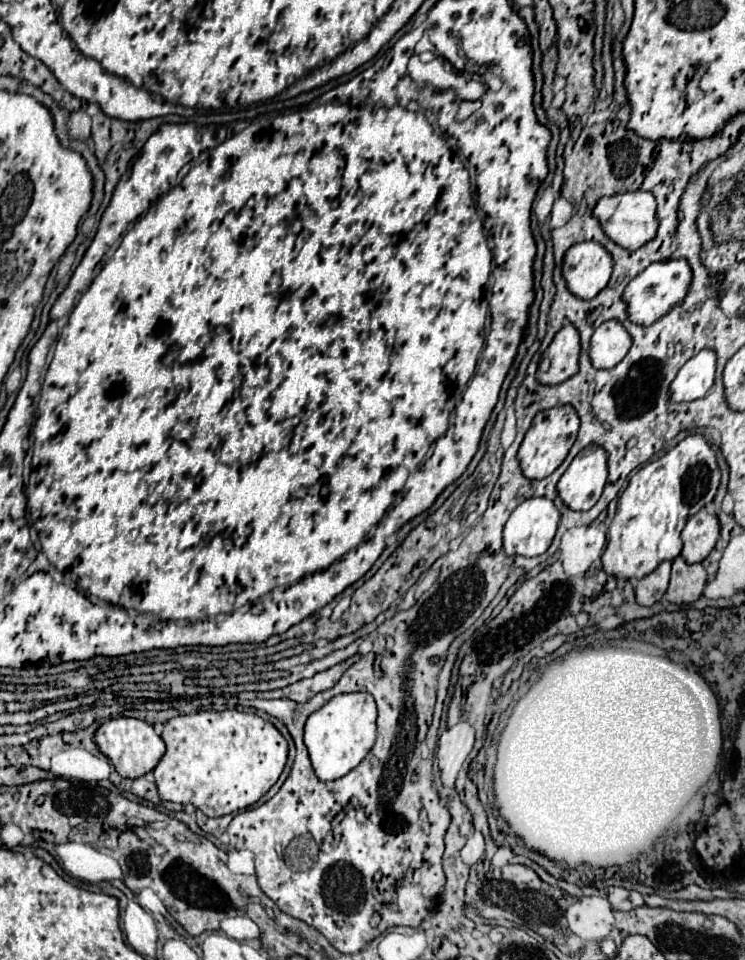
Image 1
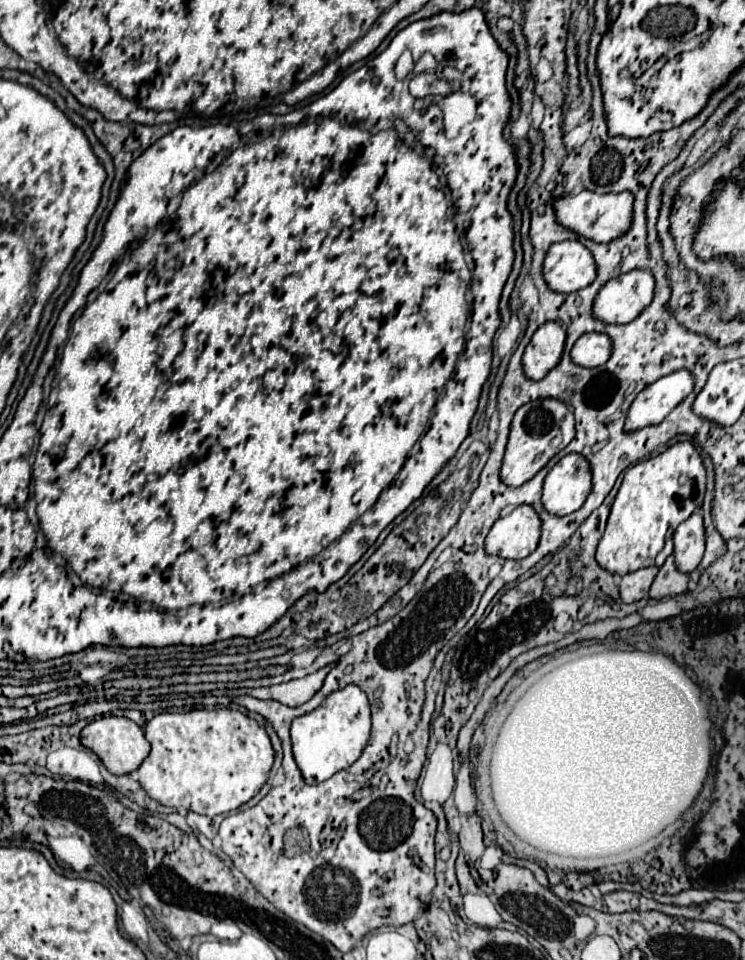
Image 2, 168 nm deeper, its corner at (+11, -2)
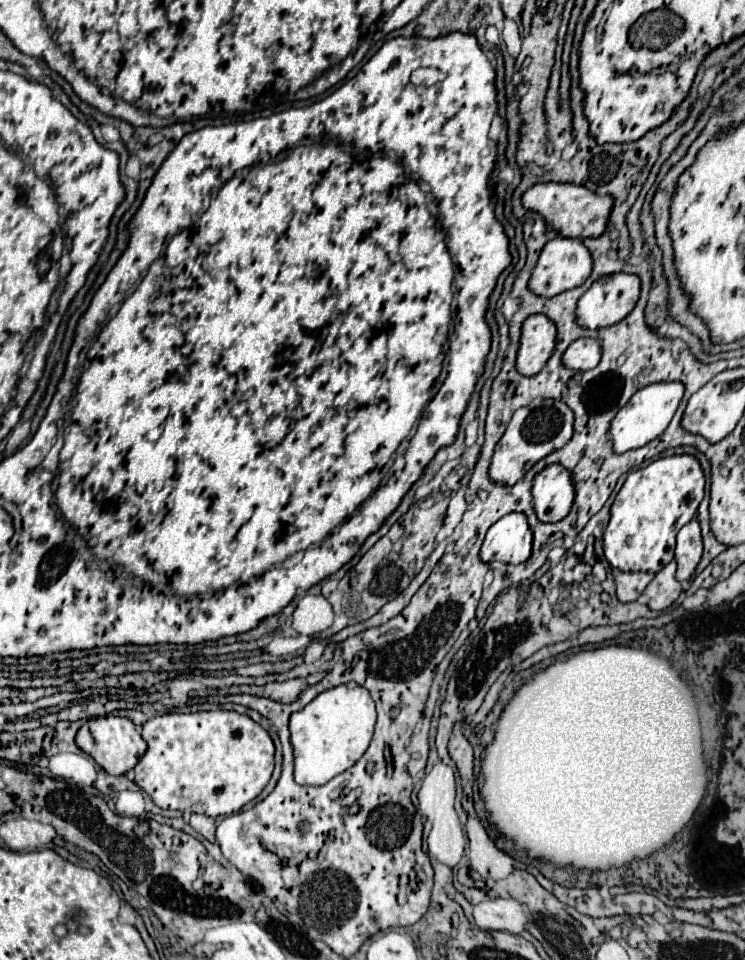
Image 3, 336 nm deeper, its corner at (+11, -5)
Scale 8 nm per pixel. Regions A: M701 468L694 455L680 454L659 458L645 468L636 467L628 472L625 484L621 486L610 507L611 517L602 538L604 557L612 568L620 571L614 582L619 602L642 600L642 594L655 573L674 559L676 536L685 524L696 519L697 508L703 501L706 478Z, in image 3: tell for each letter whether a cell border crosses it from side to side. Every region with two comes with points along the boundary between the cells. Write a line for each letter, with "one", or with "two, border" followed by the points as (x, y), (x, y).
A: two, border (620, 571), (640, 570), (648, 571), (653, 575)

